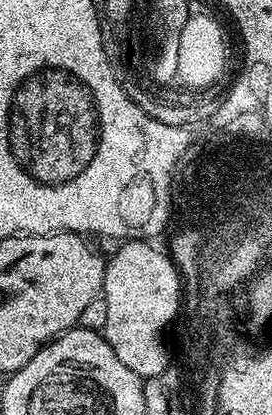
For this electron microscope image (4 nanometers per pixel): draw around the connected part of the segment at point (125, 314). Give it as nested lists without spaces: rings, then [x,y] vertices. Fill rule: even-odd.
[[[125,240],[105,263],[103,297],[107,300],[107,324],[103,331],[107,344],[141,379],[158,378],[169,366],[165,329],[183,306],[183,283],[173,259],[149,240]]]

